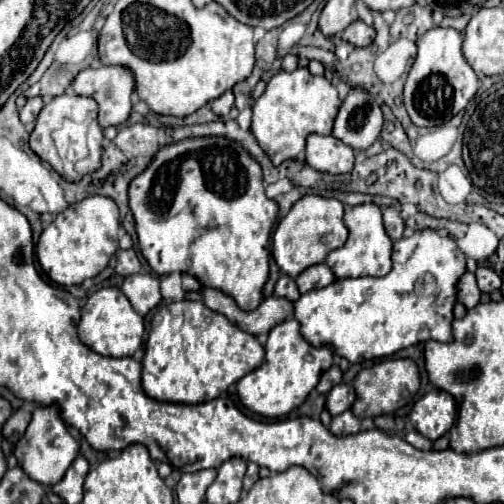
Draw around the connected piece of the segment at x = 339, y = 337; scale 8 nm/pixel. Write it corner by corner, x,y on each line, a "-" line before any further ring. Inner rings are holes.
421,229
409,237
401,237
393,245
393,267
385,277
359,277
359,279
335,279
323,289
305,293
295,301
295,319
301,323
301,335
315,347
329,347
349,363
361,363
365,359
389,357
415,343
429,339
449,343
453,341
453,307
457,303
457,285
461,275
467,271
465,255
451,235
439,235
435,229
-
425,273
435,277
435,291
431,295
415,293
415,283

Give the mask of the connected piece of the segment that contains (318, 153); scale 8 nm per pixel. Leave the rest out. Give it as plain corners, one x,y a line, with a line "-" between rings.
309,135
307,147
305,147
305,157
307,163
321,173
329,175
339,175
339,173
349,173
355,163
355,153
349,145
343,141
331,137
331,135

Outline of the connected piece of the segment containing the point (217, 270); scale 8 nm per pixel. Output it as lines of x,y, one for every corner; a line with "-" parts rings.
197,137
197,139
187,139
187,141
179,141
175,145
163,147
157,153
155,161
139,177
135,177
135,181
131,181
129,205
131,205
133,217
135,217
135,225
137,225
141,253
153,271
157,271
159,275
173,273
173,271
191,273
201,285
213,287
225,295
231,295
243,311
253,311
259,307
259,303
263,301
263,287
269,277
269,237
271,237
271,231
273,231
273,225
277,219
277,203
265,195
265,185
263,185
263,175
261,175
259,163
253,157
247,157
247,151
239,143
227,141
225,137

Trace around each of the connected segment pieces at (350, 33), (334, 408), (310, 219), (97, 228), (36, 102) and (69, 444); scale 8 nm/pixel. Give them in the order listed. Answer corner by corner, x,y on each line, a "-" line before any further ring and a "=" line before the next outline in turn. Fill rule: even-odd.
355,21
355,23
351,23
343,31
341,39
347,41
347,43
351,43
351,45
355,45
355,47
367,47
375,39
375,29
369,27
369,25
365,25
363,21
=
339,383
327,395
327,411
331,415
339,415
339,413
351,409
353,401
355,401
355,389
353,389
353,385
=
319,195
301,197
291,211
279,221
273,233
273,259
289,277
297,277
311,265
323,263
325,257
347,241
347,227
343,223
343,203
=
103,195
87,197
75,205
69,205
41,233
37,243
37,261
41,269
57,285
65,287
81,285
85,279
93,279
107,267
109,259
119,249
117,233
119,233
119,209
115,201
=
33,97
33,99
27,99
25,107
21,109
21,121
23,123
35,123
39,111
43,109
43,99
41,97
=
57,405
35,407
27,431
17,442
15,457
19,465
23,467
23,471
41,485
55,485
63,479
63,473
69,469
77,453
79,453
79,443
73,439
65,421
61,419
59,407

